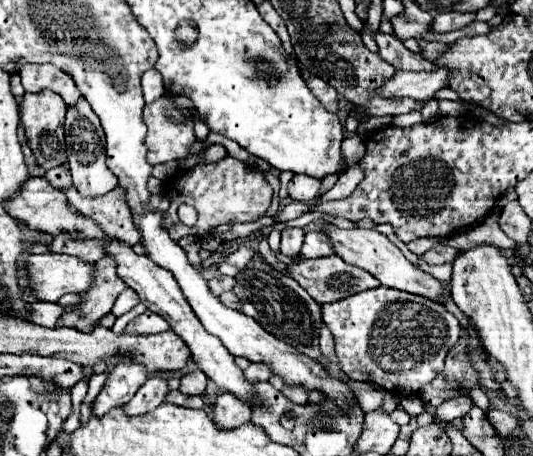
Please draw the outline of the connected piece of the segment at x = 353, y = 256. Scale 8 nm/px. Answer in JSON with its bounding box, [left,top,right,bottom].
[323,226,449,304]

